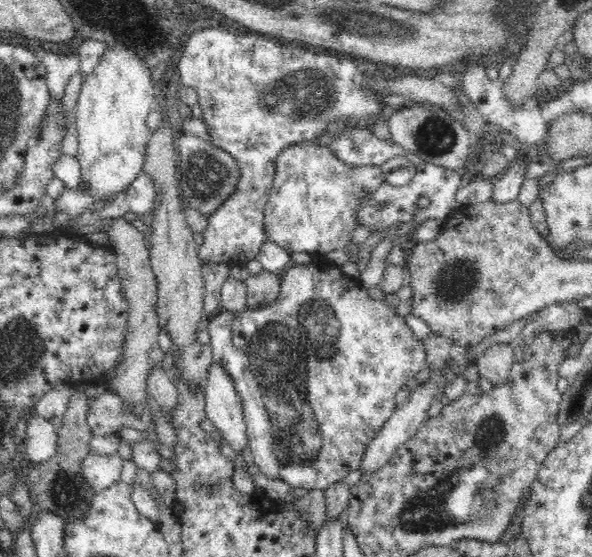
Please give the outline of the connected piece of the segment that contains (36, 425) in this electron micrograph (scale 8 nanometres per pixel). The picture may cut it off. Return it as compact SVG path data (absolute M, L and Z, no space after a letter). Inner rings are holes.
M34 412L27 422L25 451L34 465L40 465L57 453L58 432L50 419Z

